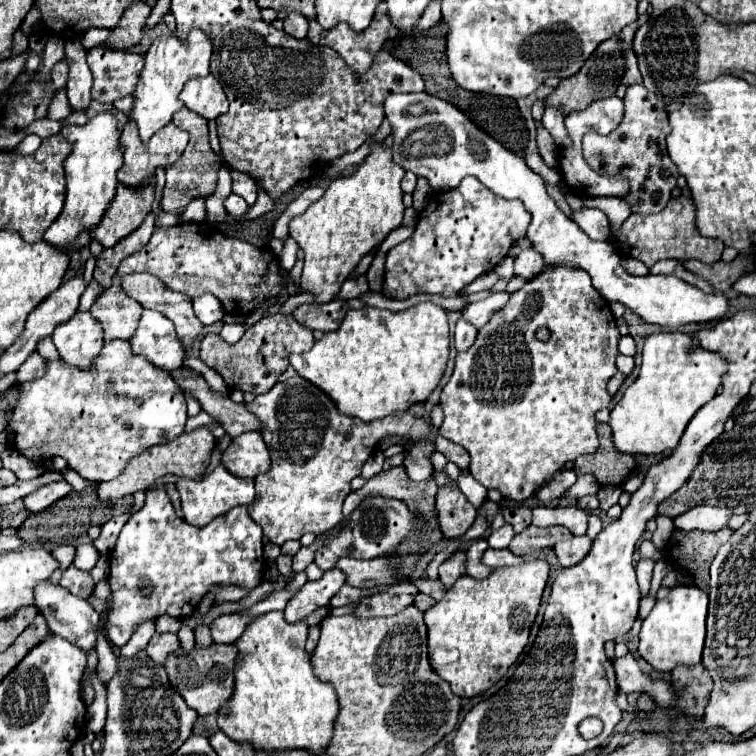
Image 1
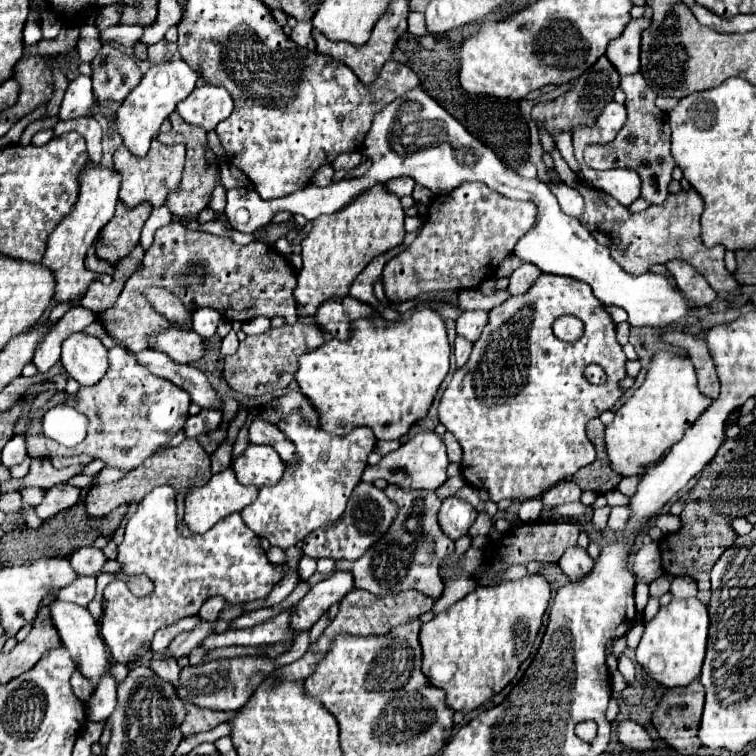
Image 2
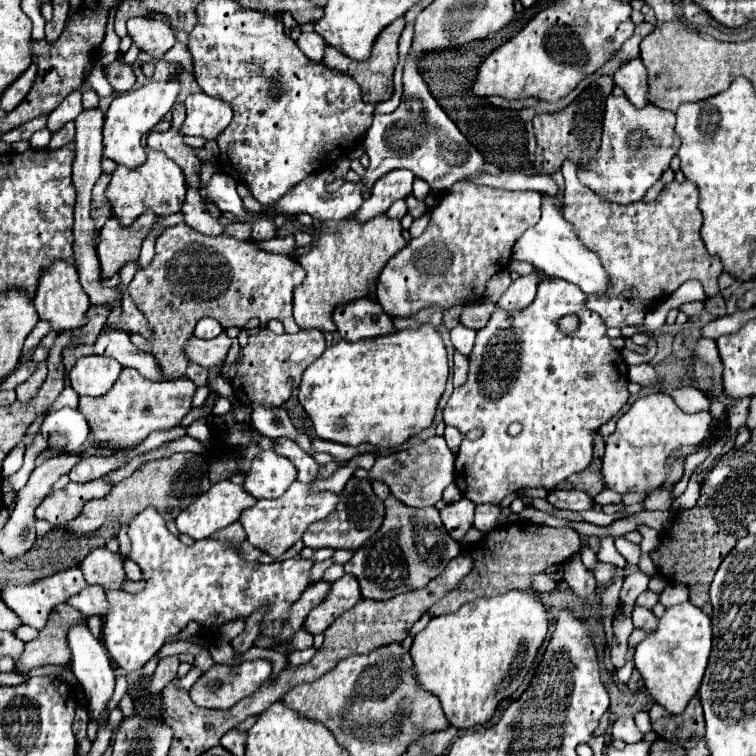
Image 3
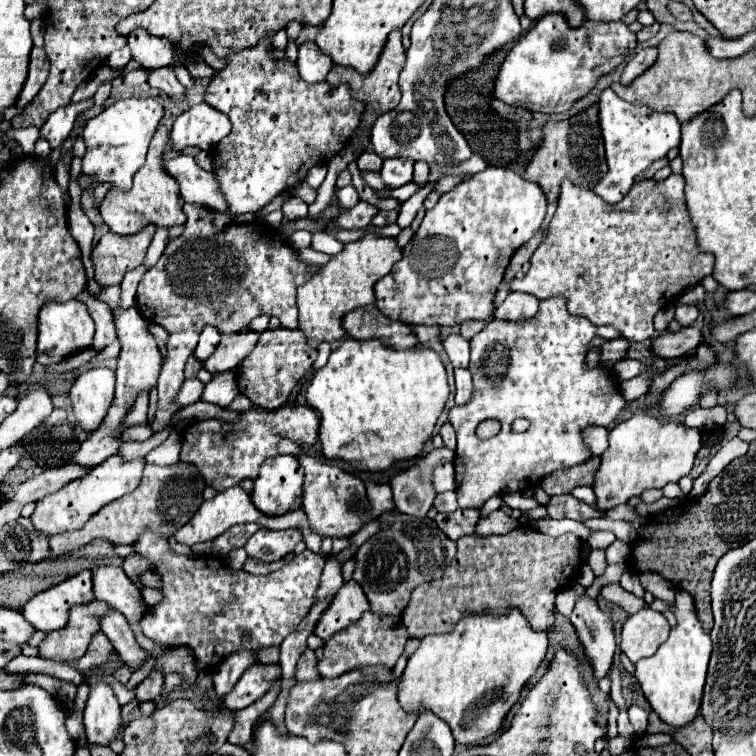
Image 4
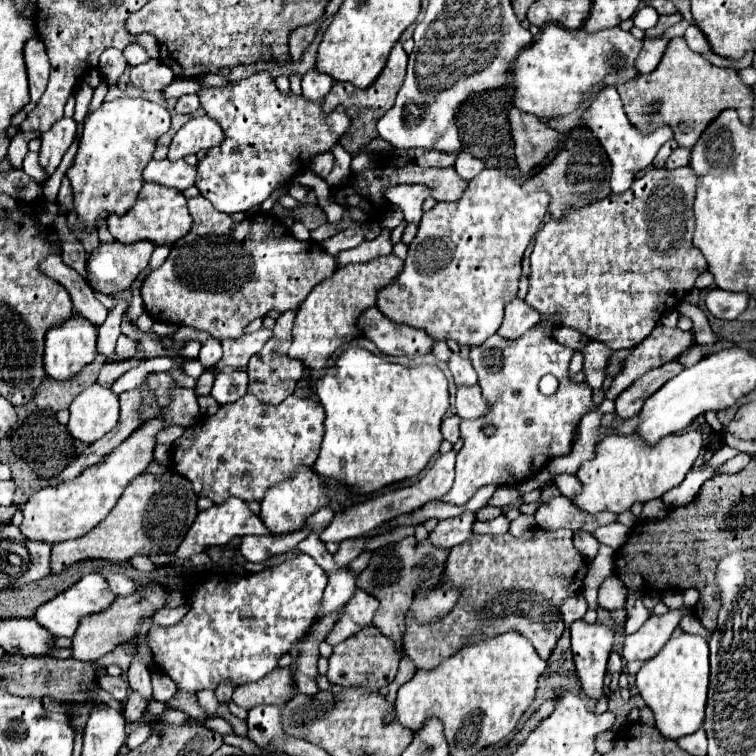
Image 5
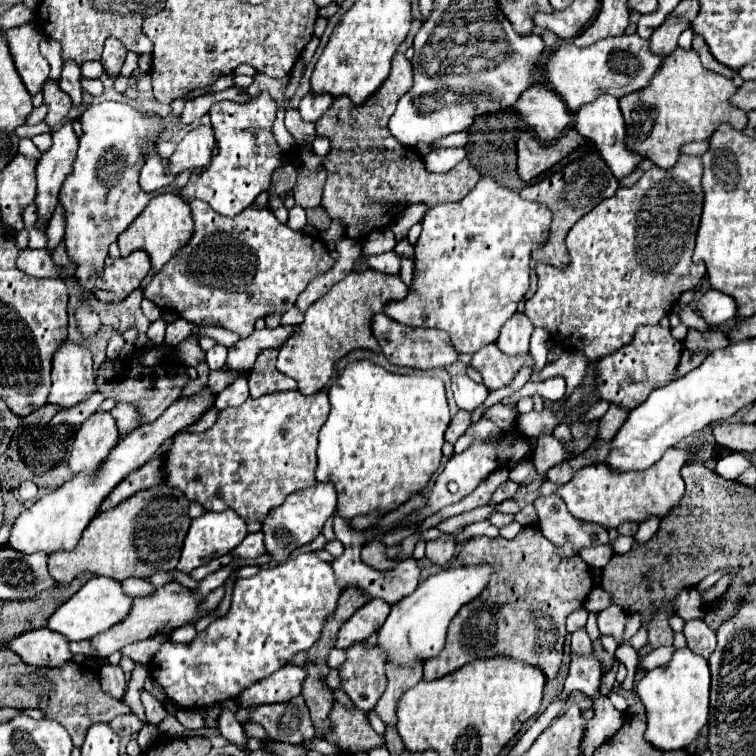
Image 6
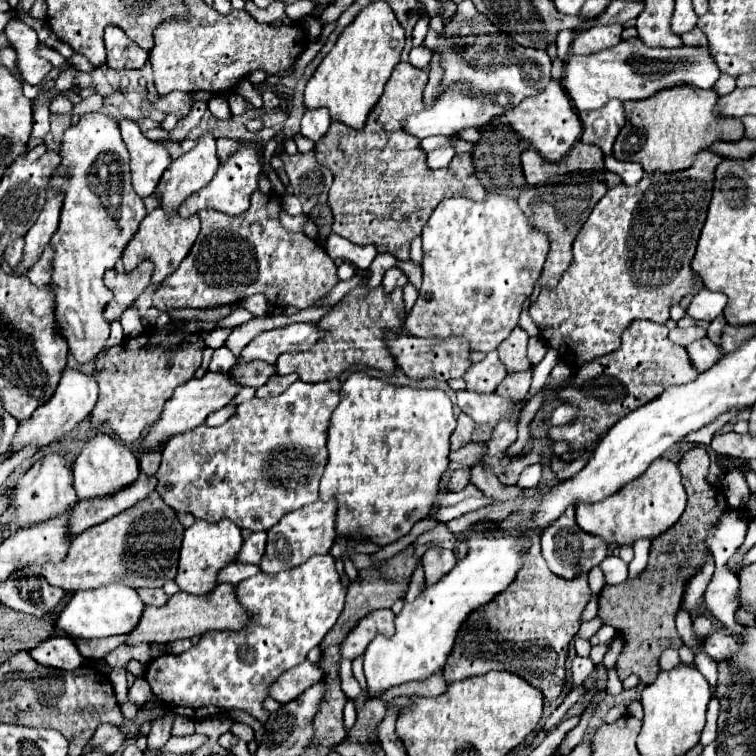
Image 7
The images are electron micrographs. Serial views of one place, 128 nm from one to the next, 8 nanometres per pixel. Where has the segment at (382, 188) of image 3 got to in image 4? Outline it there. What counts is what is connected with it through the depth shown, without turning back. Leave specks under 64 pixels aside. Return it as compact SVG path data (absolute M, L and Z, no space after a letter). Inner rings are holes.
M384 160L384 166L380 170L380 176L386 184L386 188L400 188L408 182L412 182L412 160ZM358 202L352 210L340 212L340 216L336 218L336 224L346 230L360 230L360 228L370 226L376 212L378 212L376 206L372 206L368 202Z

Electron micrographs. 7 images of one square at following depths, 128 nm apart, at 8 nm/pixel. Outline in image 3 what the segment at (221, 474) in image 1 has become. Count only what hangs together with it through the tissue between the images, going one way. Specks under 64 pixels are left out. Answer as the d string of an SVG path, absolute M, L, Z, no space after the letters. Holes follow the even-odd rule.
M220 480L216 484L212 484L212 488L208 492L204 492L202 496L198 496L186 510L182 510L176 518L176 526L178 526L178 532L182 534L188 534L192 536L194 540L200 540L200 538L208 538L210 534L214 534L216 530L220 528L226 528L228 524L236 522L240 512L248 506L254 506L256 504L256 498L252 494L248 494L242 486L230 482L230 480Z

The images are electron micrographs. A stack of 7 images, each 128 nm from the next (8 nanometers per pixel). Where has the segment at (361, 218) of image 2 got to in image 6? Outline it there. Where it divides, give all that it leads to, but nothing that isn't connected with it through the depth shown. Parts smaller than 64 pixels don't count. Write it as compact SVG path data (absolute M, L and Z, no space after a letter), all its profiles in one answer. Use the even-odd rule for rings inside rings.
M372 268L364 272L350 272L344 280L334 284L328 294L310 304L304 314L304 322L298 324L298 332L294 332L280 348L278 370L292 376L302 394L322 390L332 376L334 362L346 356L350 350L370 348L380 352L380 346L370 330L372 316L382 312L388 300L402 300L406 294L408 288L400 274L384 274Z

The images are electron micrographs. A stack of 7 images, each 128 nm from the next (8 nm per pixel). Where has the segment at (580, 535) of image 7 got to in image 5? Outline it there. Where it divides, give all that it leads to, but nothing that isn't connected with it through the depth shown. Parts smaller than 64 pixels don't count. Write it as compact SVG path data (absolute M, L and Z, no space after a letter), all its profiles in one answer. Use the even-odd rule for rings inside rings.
M558 496L548 500L546 504L540 504L536 510L536 522L544 530L558 530L558 528L570 528L570 530L584 530L592 532L598 526L610 524L616 520L616 514L612 512L600 512L600 514L588 514L580 510L572 500Z

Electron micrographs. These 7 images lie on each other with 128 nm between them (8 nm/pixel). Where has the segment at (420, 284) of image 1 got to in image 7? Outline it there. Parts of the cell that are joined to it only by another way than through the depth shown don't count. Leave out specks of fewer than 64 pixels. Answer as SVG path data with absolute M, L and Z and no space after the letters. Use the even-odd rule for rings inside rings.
M488 192L482 202L442 200L422 230L424 282L402 328L412 336L462 336L476 352L498 348L518 324L522 302L540 278L548 248L548 234L528 222L514 198Z

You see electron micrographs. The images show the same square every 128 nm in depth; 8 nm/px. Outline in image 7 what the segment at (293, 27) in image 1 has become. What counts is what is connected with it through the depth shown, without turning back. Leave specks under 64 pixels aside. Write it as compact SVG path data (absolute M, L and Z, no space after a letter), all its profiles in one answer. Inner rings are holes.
M316 108L316 110L306 110L302 116L302 136L310 138L310 140L320 140L320 136L324 136L324 132L328 130L332 118L328 108Z

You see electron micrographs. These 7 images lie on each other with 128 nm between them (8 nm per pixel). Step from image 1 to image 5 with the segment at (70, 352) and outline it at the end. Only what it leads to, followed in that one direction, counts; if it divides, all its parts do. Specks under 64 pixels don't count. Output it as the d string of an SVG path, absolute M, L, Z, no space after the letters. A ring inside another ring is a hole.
M94 382L72 400L68 430L84 444L92 444L116 426L118 412L118 396Z

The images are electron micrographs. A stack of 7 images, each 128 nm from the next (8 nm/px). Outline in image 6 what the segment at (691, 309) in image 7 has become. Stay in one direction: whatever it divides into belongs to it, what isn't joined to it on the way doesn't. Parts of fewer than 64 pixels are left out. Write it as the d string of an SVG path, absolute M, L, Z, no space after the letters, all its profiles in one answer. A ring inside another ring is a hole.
M710 288L698 302L698 312L704 320L708 320L708 324L724 324L730 318L736 316L736 300L728 294L722 294L720 290Z

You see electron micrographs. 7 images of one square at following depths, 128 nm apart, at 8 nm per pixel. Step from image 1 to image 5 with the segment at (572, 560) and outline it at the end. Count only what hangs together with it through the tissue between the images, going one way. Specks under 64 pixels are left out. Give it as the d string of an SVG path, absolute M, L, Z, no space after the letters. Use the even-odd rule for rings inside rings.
M574 620L572 630L572 652L576 672L586 696L600 698L606 662L614 644L614 628L610 624L588 624L586 620Z

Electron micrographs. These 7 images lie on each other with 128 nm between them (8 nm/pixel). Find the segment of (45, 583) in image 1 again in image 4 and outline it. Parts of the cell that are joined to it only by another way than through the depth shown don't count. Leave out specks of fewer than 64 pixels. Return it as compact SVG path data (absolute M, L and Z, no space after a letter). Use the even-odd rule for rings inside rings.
M92 666L84 674L90 686L90 696L84 710L84 726L88 744L108 744L116 738L120 730L120 704L114 696L112 686L106 682L106 672L102 666Z

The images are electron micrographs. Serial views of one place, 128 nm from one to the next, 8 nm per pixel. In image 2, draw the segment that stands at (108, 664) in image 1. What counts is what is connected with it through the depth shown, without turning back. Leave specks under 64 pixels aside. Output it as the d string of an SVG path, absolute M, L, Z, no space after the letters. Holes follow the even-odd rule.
M108 668L106 674L100 676L100 682L92 698L86 702L86 714L88 720L92 722L104 722L114 712L114 708L116 708L116 680Z

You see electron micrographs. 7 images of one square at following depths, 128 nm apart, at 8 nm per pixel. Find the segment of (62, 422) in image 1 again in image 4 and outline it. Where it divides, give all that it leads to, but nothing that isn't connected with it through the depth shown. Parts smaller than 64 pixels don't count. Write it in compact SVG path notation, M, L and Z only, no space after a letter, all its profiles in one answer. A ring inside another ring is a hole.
M186 378L180 392L178 392L178 396L176 396L176 404L180 408L186 408L186 406L198 402L202 390L204 390L204 384L198 378Z

